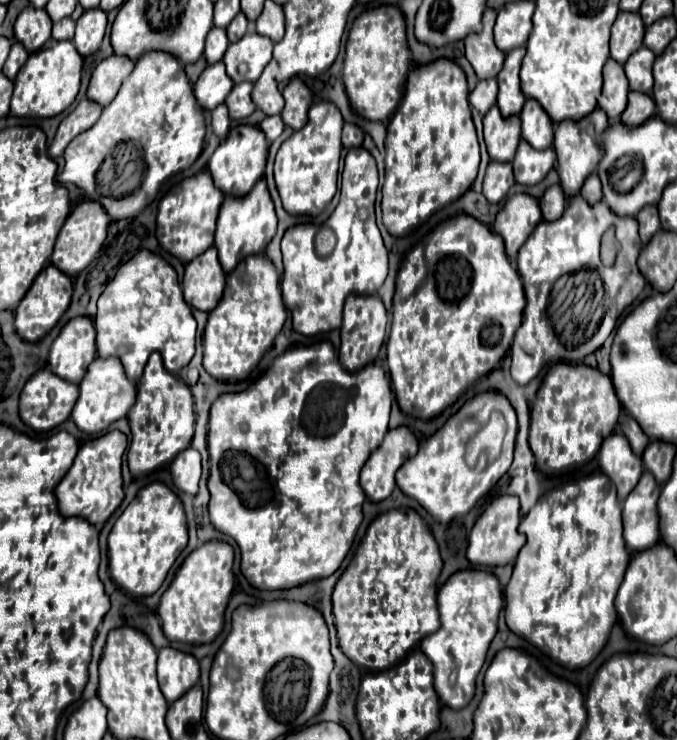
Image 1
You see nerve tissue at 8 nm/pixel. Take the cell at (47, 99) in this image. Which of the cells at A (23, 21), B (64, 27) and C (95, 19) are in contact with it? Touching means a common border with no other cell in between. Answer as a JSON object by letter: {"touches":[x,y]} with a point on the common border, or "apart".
{"A":{"touches":[40,48]},"B":{"touches":[60,40]},"C":{"touches":[77,50]}}

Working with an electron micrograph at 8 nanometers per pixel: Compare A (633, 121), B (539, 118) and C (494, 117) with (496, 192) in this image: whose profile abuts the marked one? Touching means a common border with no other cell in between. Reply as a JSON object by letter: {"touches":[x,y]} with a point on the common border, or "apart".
{"A":"apart","B":"apart","C":{"touches":[499,161]}}

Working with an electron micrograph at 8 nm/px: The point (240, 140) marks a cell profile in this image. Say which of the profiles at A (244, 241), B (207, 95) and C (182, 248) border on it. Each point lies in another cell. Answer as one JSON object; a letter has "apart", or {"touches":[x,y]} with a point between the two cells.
{"A":{"touches":[244,194]},"B":"apart","C":{"touches":[214,182]}}

